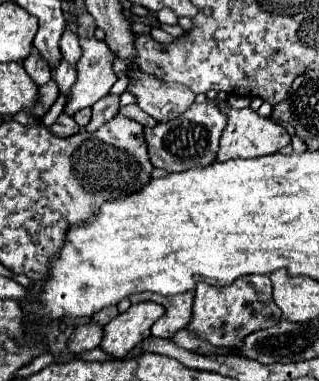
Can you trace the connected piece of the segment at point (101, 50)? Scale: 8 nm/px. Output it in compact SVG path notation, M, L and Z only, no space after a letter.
M79 38L79 44L83 48L83 56L77 64L77 82L71 88L71 104L65 108L69 116L81 108L93 106L101 100L101 96L107 96L111 86L117 82L113 72L113 62L117 56L105 40Z

